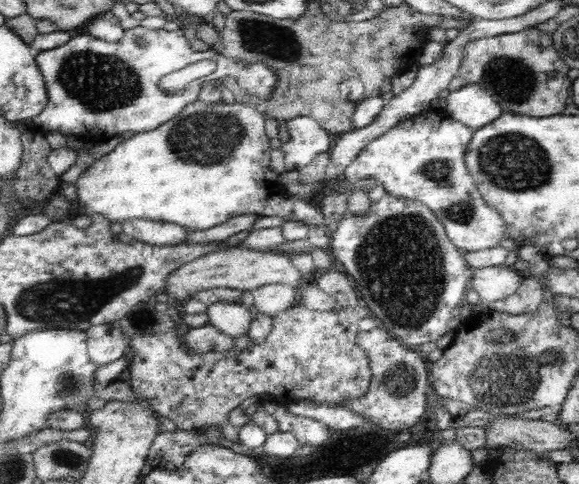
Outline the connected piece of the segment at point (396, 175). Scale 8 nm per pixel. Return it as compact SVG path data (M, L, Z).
M426 109L370 141L350 162L345 178L352 184L358 179L374 177L386 194L422 202L434 211L450 242L464 253L498 247L502 240L508 239L508 223L499 210L488 206L468 173L465 157L473 132L447 111Z

